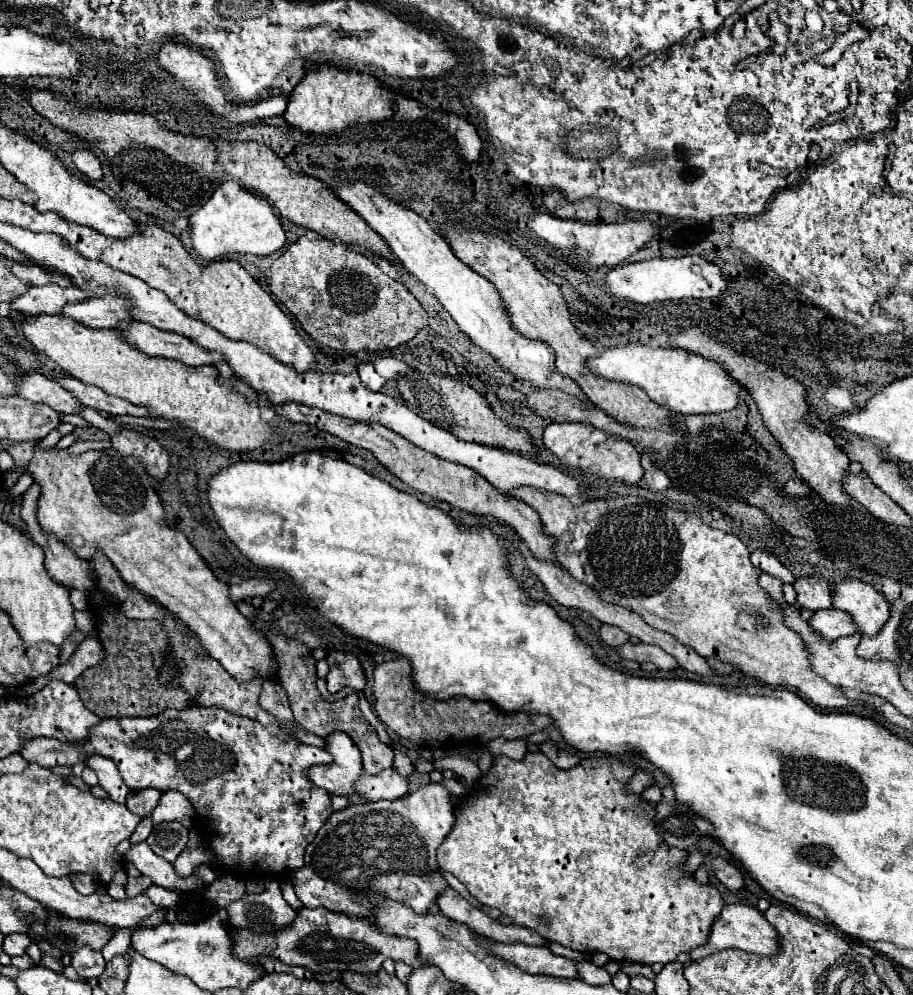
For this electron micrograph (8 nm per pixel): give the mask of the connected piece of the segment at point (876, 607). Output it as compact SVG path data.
M842 579L834 585L832 607L852 613L864 635L876 635L890 617L886 599L872 585L858 579Z

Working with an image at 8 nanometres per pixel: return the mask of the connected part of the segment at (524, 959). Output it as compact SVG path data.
M488 939L488 949L492 949L498 957L504 957L518 965L520 969L528 973L544 973L552 977L568 977L576 979L578 969L576 963L570 959L564 959L560 955L554 955L548 947L532 947L532 945L504 945Z

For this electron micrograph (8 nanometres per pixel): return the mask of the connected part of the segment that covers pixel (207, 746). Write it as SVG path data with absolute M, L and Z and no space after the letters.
M192 707L184 711L166 709L156 717L122 717L122 719L102 719L92 731L86 743L82 745L64 745L56 739L36 737L26 741L18 755L28 763L38 763L42 767L56 765L76 765L84 763L86 755L104 755L112 757L124 783L132 791L140 789L158 789L170 791L176 789L184 793L196 813L198 827L216 851L216 857L224 867L244 879L244 881L262 881L266 877L282 877L304 865L304 849L316 837L316 831L324 825L324 819L332 815L330 795L324 789L312 785L306 777L308 767L320 763L332 763L332 755L320 747L298 743L292 737L278 737L272 731L254 719L232 715L220 707Z

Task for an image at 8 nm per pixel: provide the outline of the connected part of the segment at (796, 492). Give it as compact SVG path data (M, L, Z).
M790 479L786 481L784 485L784 493L790 495L790 497L804 497L804 495L810 495L810 485L806 481L800 481L800 479Z

